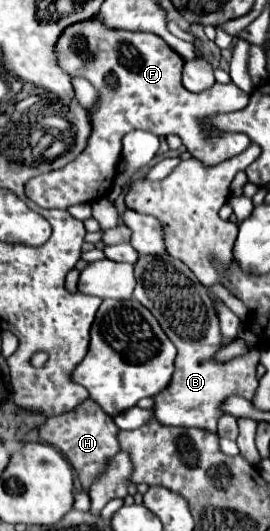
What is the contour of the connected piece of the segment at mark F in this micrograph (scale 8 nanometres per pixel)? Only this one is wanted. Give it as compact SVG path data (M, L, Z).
M103 30L89 52L85 78L99 90L97 126L93 126L87 148L73 162L27 182L27 198L41 204L41 208L65 210L73 204L93 202L111 192L121 158L121 138L131 130L151 130L155 136L177 134L189 154L203 166L217 166L241 154L251 144L245 134L225 134L215 140L201 134L203 118L219 112L243 110L249 104L249 94L239 90L233 82L215 84L199 94L185 90L181 84L181 56L155 34Z

